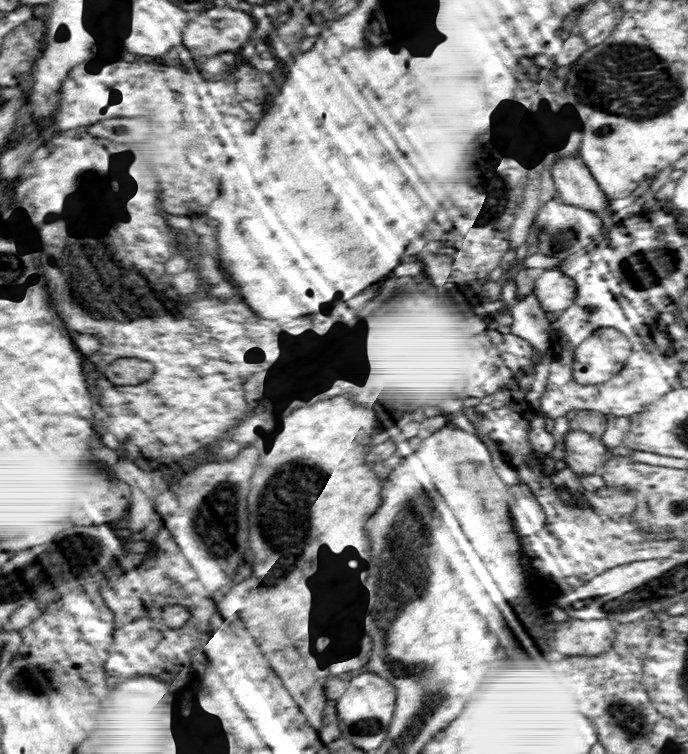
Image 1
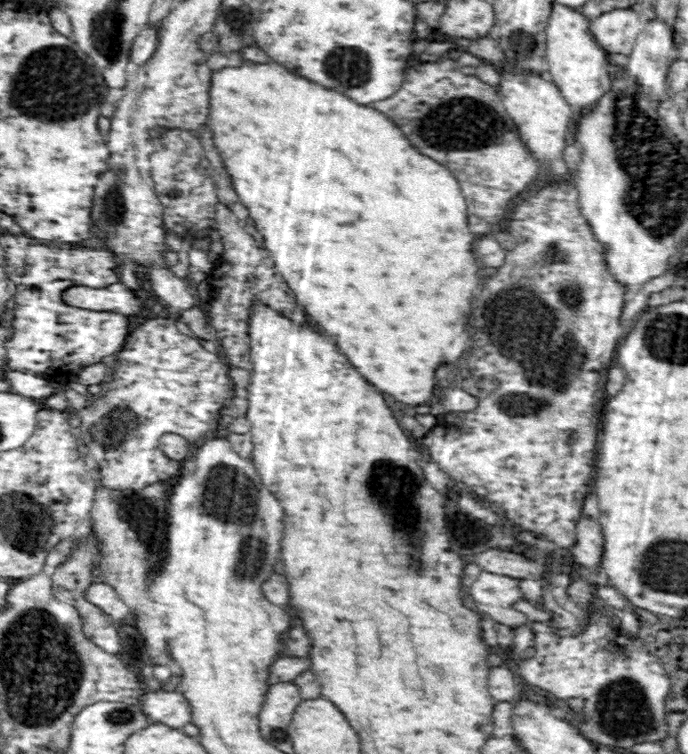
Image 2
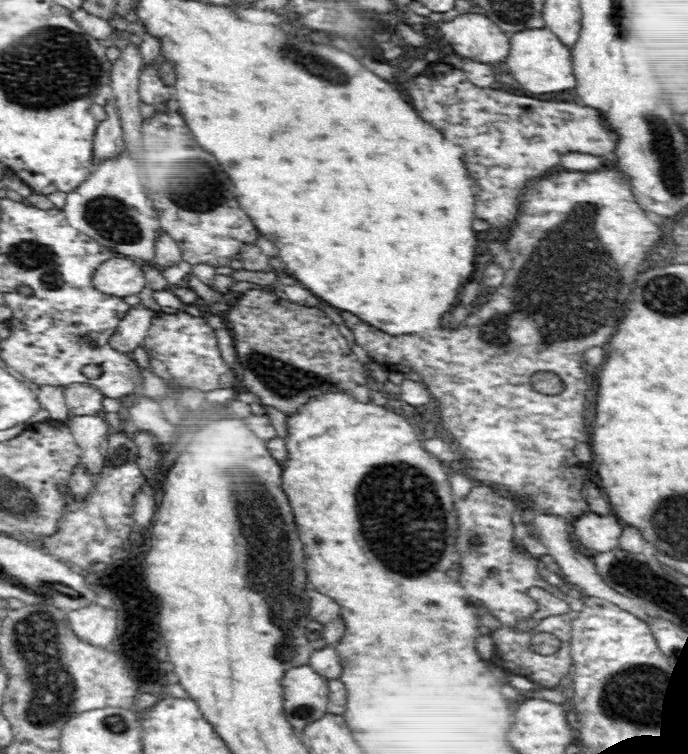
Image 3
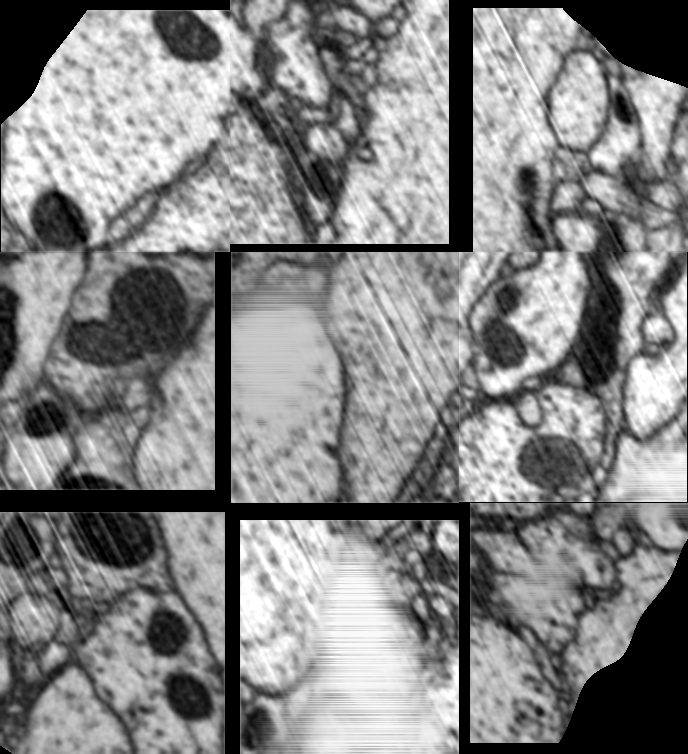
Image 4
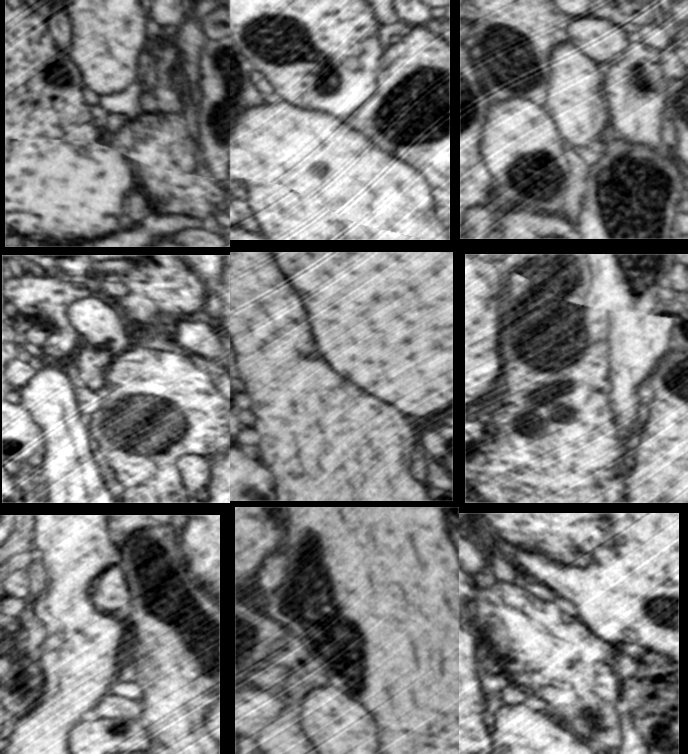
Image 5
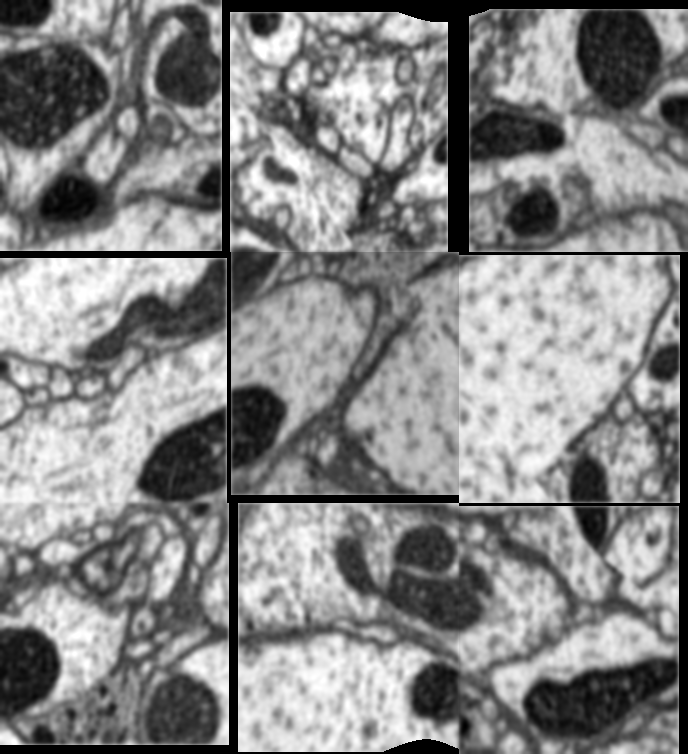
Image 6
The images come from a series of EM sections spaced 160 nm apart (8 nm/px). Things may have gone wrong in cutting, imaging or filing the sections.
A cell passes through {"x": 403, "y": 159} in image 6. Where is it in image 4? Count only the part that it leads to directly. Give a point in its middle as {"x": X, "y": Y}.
{"x": 505, "y": 552}

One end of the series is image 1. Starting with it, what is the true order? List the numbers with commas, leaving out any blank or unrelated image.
1, 3, 6, 2, 4, 5

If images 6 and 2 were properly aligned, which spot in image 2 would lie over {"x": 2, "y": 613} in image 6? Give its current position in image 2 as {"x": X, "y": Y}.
{"x": 569, "y": 724}

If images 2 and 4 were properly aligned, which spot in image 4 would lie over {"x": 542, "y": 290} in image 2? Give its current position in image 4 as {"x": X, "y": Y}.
{"x": 116, "y": 324}

